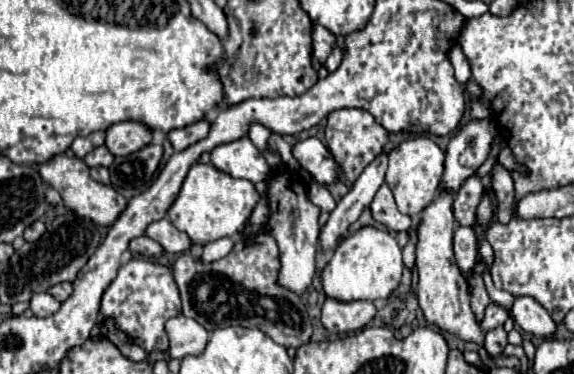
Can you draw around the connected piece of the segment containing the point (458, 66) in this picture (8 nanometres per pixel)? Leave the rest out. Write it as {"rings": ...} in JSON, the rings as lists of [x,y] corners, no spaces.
{"rings":[[[454,48],[454,52],[450,52],[450,60],[452,60],[454,72],[456,72],[456,80],[460,84],[464,84],[464,76],[468,76],[468,60],[466,60],[466,56],[462,54],[460,48]]]}

